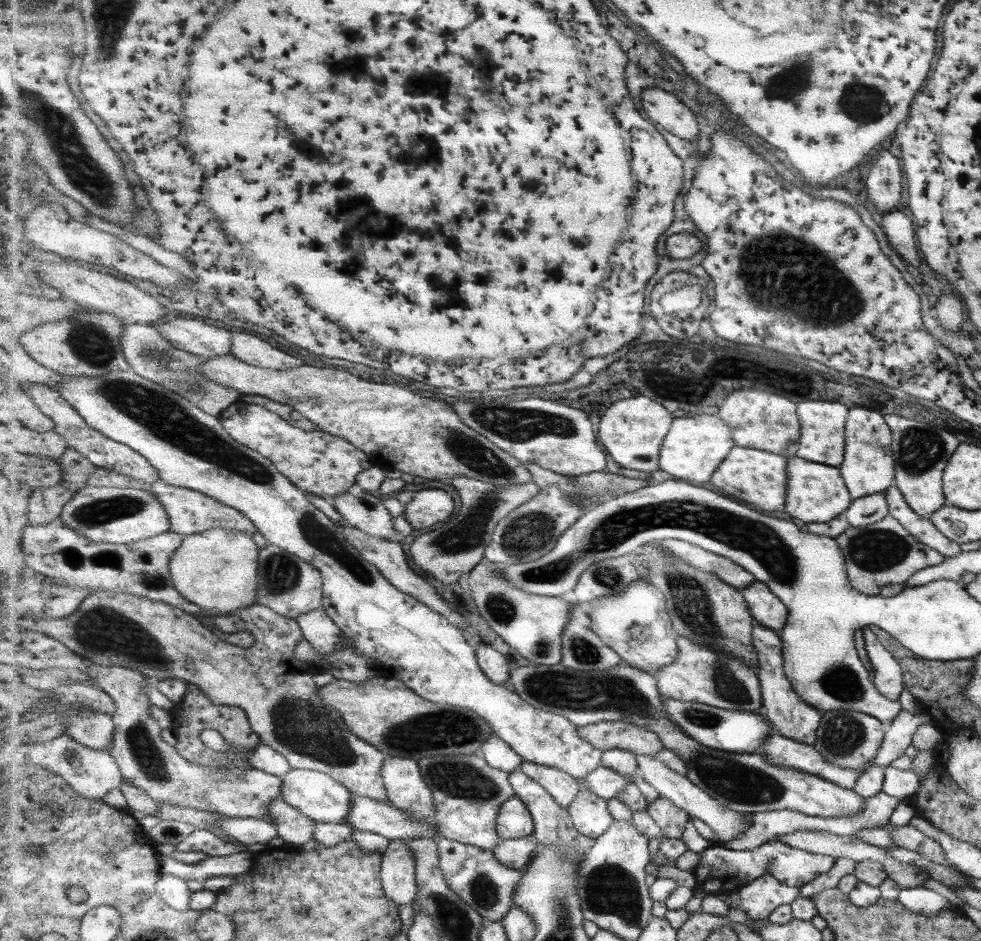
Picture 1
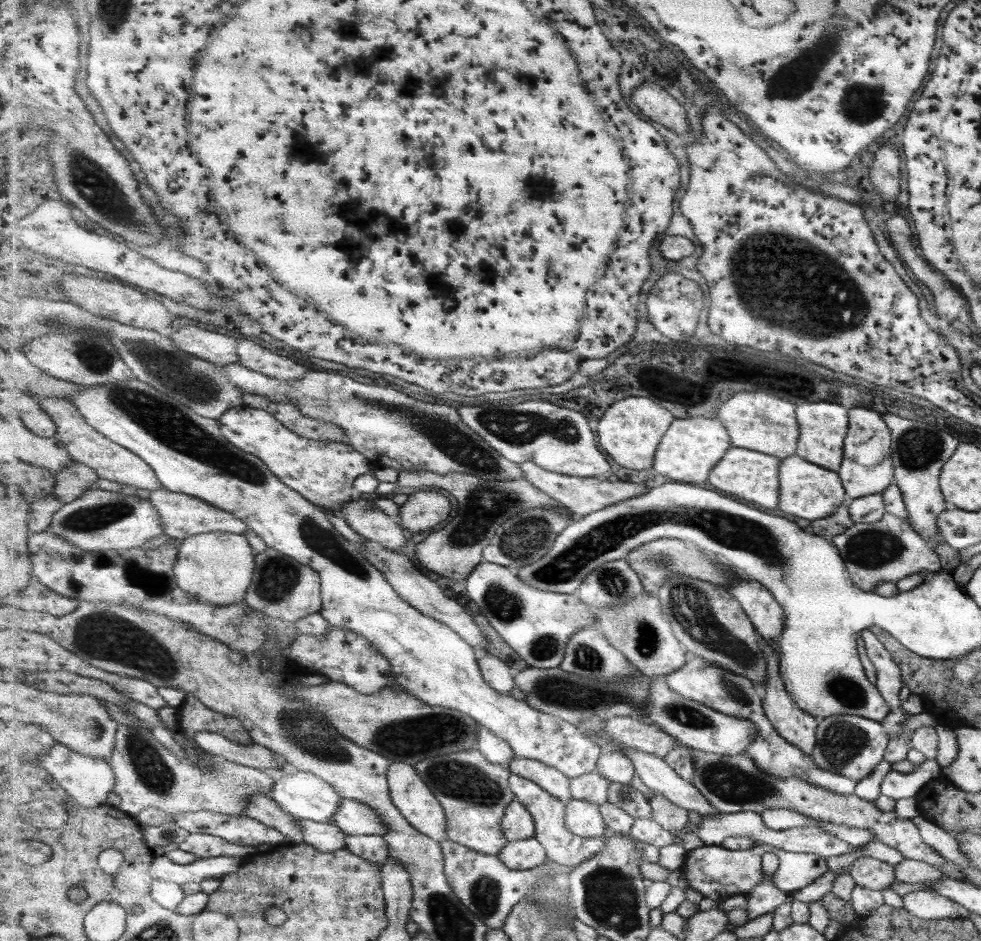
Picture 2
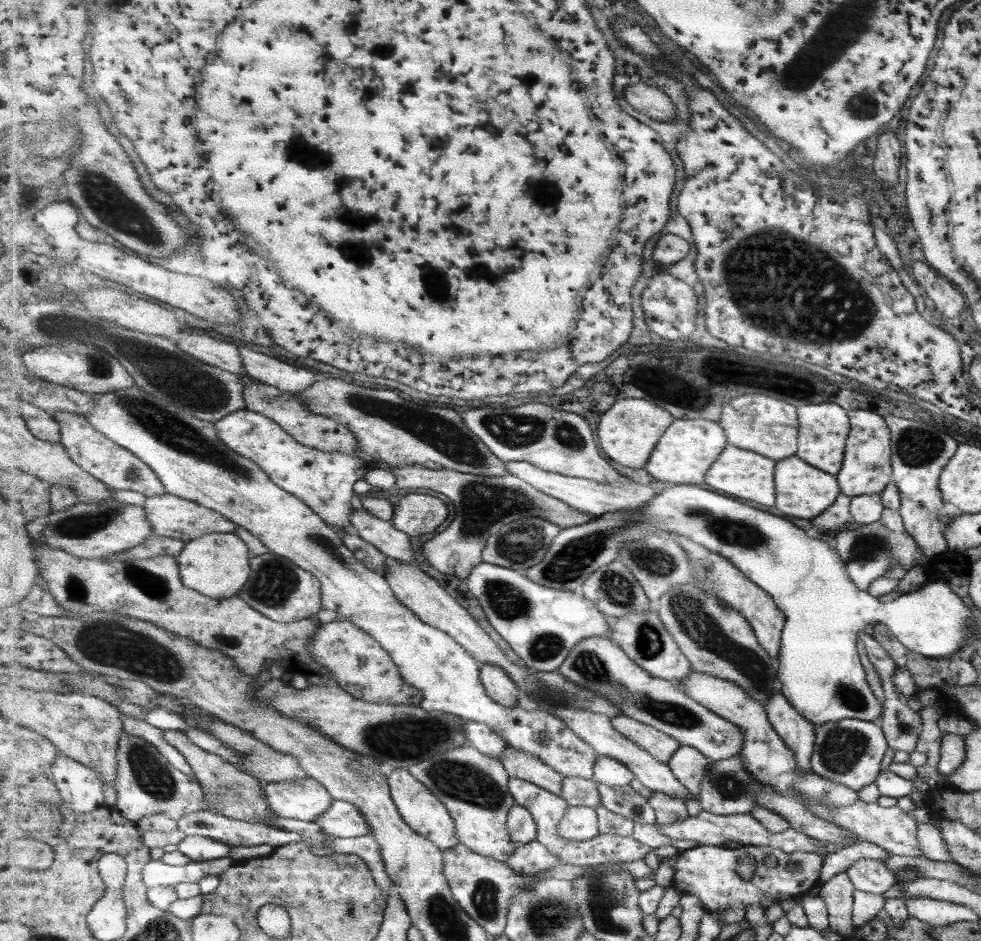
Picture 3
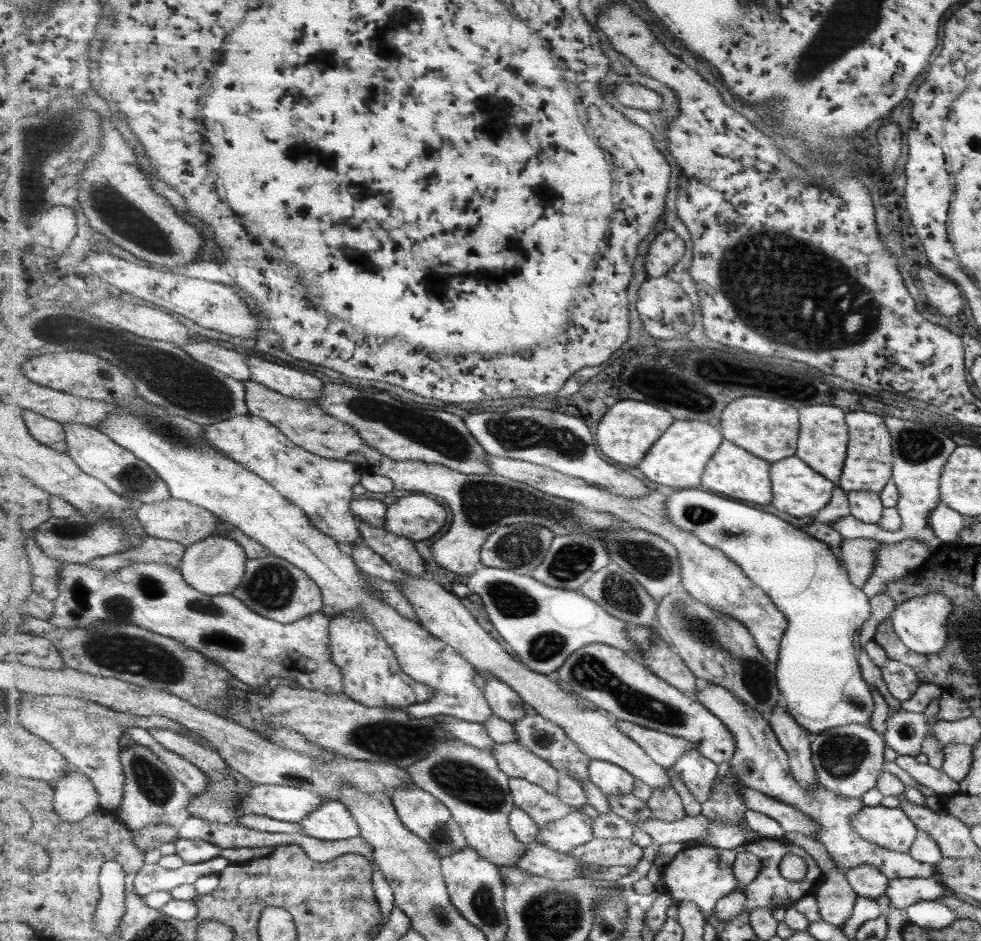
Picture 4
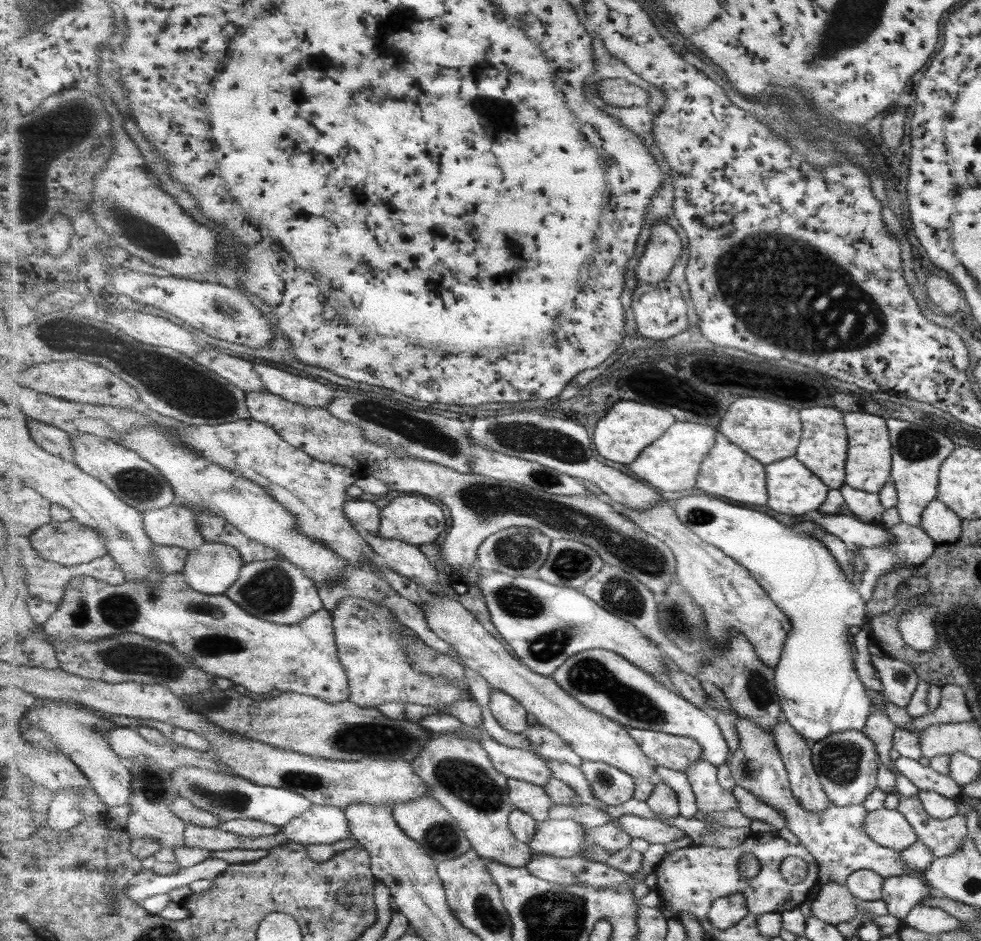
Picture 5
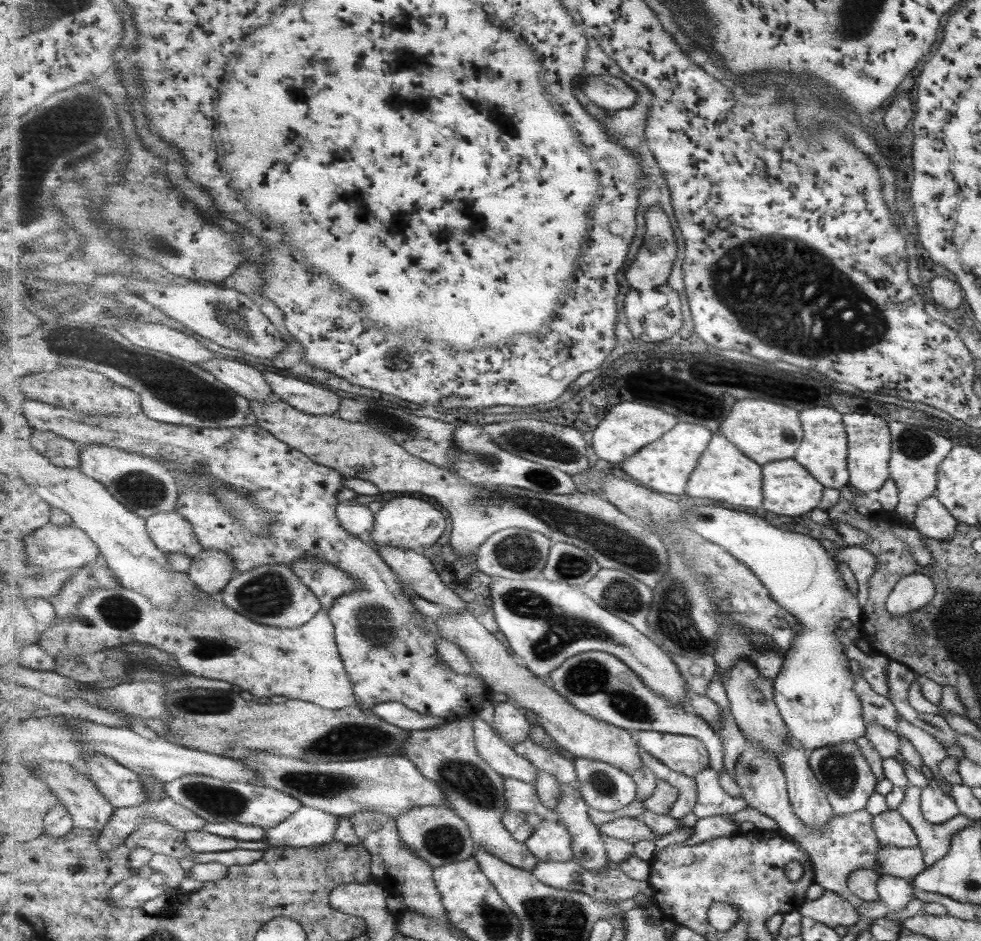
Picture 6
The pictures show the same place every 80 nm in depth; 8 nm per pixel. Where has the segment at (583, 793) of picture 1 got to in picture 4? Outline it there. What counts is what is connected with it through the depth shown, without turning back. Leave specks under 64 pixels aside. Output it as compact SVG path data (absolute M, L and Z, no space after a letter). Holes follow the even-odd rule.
M579 808L566 818L540 828L538 842L564 854L592 842L595 838L595 820L589 820L578 810Z

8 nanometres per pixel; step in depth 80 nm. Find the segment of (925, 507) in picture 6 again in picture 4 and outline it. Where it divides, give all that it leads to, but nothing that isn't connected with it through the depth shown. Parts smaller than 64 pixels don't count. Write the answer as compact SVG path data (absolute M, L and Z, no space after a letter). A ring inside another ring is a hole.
M939 502L929 513L927 522L935 538L943 541L943 544L950 544L957 538L959 531L964 527L965 519L958 512Z

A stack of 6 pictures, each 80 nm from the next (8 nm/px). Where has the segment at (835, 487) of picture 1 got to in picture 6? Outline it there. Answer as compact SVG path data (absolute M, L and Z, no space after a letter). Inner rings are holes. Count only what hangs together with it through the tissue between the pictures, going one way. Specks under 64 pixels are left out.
M794 458L778 460L762 465L763 469L763 490L765 510L775 512L775 514L785 514L785 516L806 516L809 511L813 511L818 506L822 498L824 488L819 481L807 473L806 468L799 464Z

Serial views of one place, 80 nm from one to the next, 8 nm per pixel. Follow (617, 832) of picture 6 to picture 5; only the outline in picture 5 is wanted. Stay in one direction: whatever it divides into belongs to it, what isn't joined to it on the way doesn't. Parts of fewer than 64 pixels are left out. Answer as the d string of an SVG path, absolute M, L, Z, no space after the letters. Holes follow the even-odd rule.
M633 814L622 816L618 820L621 829L629 833L629 837L642 838L649 844L667 844L689 836L679 827Z

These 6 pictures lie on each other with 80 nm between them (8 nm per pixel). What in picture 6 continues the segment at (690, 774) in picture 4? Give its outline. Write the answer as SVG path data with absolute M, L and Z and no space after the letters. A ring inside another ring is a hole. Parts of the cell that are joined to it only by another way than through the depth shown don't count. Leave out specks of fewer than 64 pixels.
M708 766L696 776L699 798L693 813L700 818L737 814L747 809L748 803L740 797L729 796L721 784L715 768Z

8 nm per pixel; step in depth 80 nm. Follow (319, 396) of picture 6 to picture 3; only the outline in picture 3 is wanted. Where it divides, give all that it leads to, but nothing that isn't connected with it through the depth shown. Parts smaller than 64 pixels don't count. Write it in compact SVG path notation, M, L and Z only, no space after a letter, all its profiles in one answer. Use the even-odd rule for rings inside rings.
M249 348L239 349L245 364L246 374L253 376L253 379L279 388L285 393L299 395L301 391L307 391L311 385L317 383L315 374L311 374L305 368L291 366L287 362L281 362L277 358L271 358L261 352L253 352Z

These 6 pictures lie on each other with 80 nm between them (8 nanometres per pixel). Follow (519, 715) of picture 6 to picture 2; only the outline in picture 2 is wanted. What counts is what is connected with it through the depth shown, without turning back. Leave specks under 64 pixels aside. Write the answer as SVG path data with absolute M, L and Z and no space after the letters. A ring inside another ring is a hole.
M491 652L481 653L478 661L487 684L497 692L511 694L511 690L518 688L518 684L514 681L514 668L501 657Z

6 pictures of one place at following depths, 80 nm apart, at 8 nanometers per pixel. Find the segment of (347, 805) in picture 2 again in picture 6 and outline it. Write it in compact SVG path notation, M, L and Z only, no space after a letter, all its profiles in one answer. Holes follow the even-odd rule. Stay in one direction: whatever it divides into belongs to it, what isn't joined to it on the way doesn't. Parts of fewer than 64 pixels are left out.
M303 806L302 810L279 826L267 829L263 840L271 847L315 847L335 842L339 818L322 809Z

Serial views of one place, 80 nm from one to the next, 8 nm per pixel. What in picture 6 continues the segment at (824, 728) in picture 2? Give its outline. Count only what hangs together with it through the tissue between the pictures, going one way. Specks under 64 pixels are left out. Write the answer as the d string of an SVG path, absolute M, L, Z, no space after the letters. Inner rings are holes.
M840 740L826 747L807 752L808 763L818 779L823 793L829 800L835 815L847 815L865 809L867 798L874 792L875 779L867 761L863 758L857 740Z

